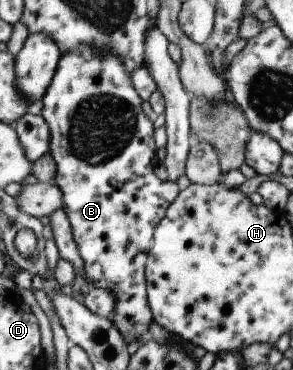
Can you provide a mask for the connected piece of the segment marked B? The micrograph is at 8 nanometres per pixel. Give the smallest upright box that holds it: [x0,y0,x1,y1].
[38,45,181,345]

